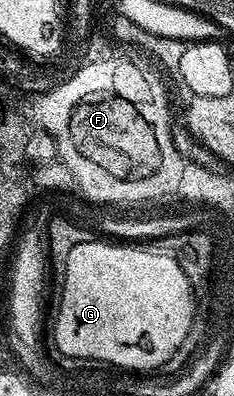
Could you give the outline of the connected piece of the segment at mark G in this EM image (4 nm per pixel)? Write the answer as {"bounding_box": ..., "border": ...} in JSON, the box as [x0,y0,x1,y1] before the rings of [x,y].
{"bounding_box":[51,238,195,370],"border":[[[101,238],[93,241],[83,242],[75,246],[68,255],[67,261],[67,278],[63,282],[63,302],[59,306],[59,322],[53,324],[51,333],[52,338],[61,340],[61,348],[70,354],[81,354],[85,358],[87,355],[98,355],[105,360],[117,360],[121,362],[131,362],[135,364],[138,370],[144,368],[153,368],[149,370],[160,369],[162,365],[173,356],[178,355],[177,347],[184,345],[189,338],[190,333],[194,330],[195,317],[193,318],[193,292],[194,285],[189,283],[187,274],[181,269],[181,264],[173,256],[164,250],[152,252],[149,248],[132,248],[134,246],[129,242],[111,242],[113,244],[104,244]]]}

